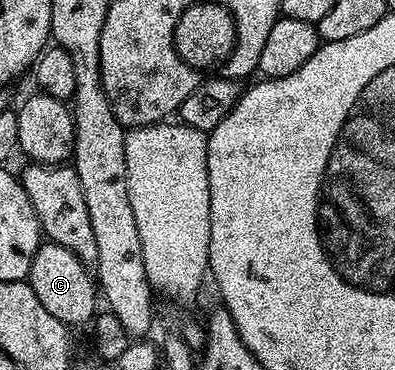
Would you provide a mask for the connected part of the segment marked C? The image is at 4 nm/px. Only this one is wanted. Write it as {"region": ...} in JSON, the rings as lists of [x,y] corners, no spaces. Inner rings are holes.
{"region":[[[51,242],[41,243],[40,248],[34,254],[34,262],[30,264],[26,281],[38,294],[38,302],[46,306],[49,314],[54,314],[58,322],[75,326],[84,324],[97,315],[96,300],[98,304],[98,284],[93,273],[83,264],[79,258],[66,246],[58,246]]]}

